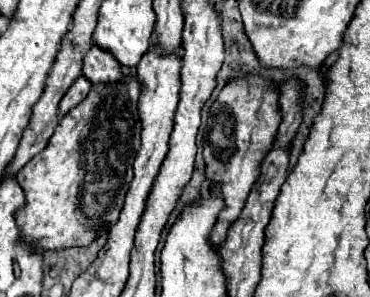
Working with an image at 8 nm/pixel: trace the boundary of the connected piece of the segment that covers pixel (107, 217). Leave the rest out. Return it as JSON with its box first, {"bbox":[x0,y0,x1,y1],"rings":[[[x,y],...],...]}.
{"bbox":[16,77,140,253],"rings":[[[86,77],[74,81],[60,101],[58,113],[62,119],[46,149],[32,157],[16,175],[26,197],[16,213],[16,225],[22,241],[42,249],[42,253],[86,247],[98,239],[118,221],[132,181],[132,163],[140,145],[140,117],[136,109],[140,83],[136,77],[126,77],[126,83],[90,87]]]}

